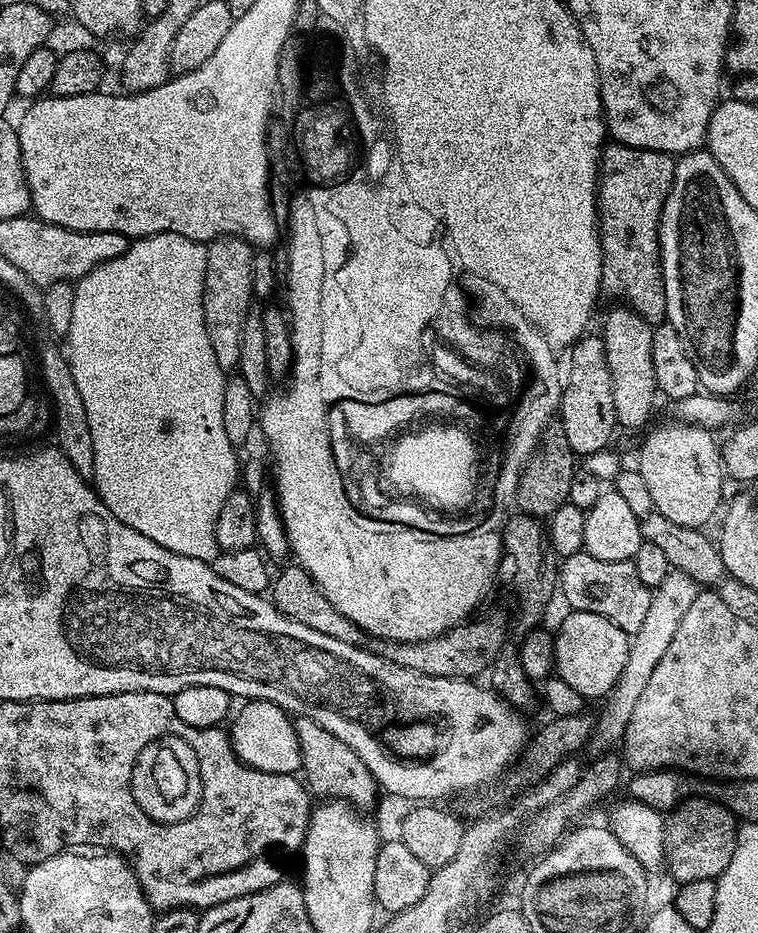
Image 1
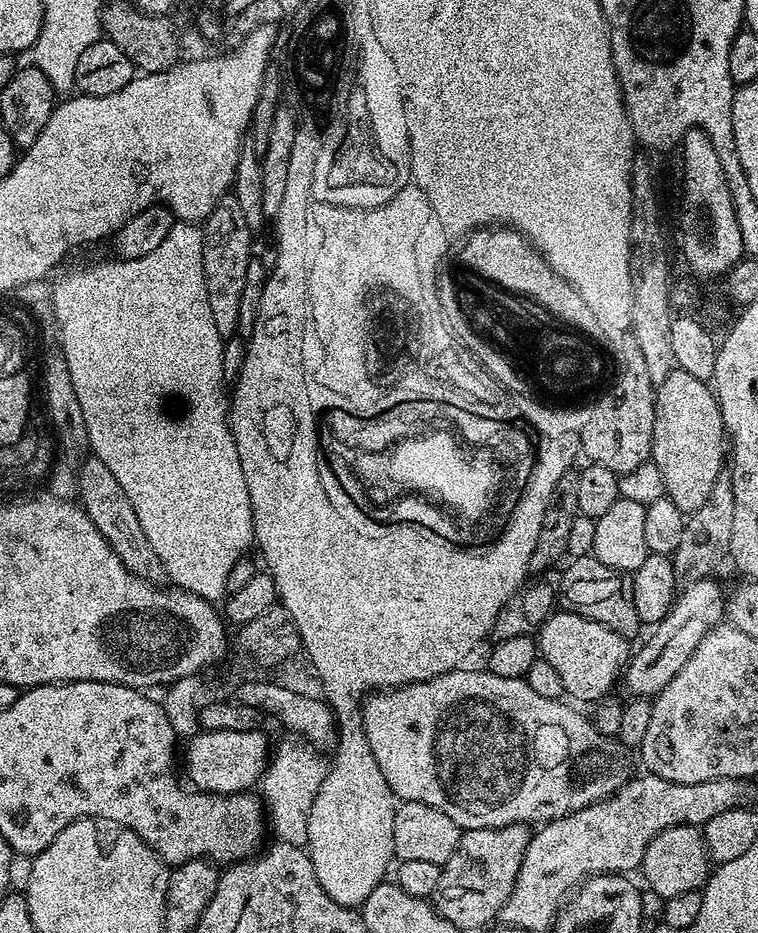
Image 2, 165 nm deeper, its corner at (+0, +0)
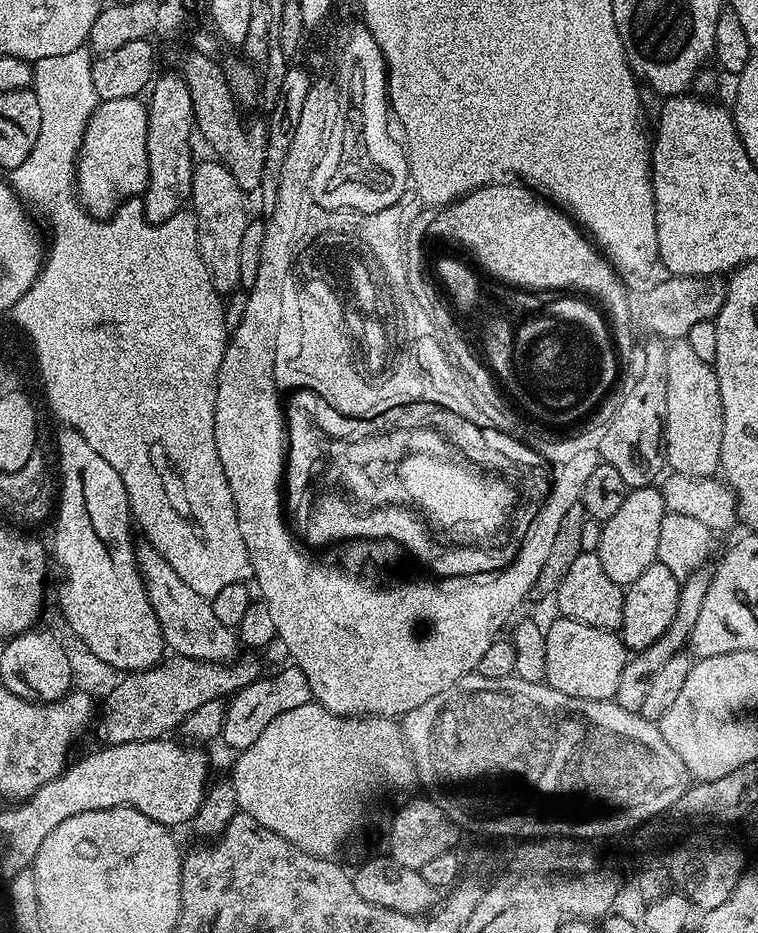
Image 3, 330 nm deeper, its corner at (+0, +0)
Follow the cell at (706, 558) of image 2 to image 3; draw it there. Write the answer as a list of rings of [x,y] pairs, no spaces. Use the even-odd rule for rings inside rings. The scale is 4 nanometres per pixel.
[[[699,572],[683,581],[680,586],[680,598],[678,600],[677,613],[674,614],[674,621],[670,624],[670,627],[663,634],[662,638],[658,638],[657,642],[651,644],[650,647],[646,647],[641,652],[637,652],[631,655],[628,659],[626,666],[622,670],[622,677],[618,680],[618,689],[615,690],[613,699],[616,704],[624,710],[628,710],[631,713],[640,712],[643,701],[646,699],[647,687],[650,678],[658,672],[659,667],[663,667],[674,654],[683,651],[691,639],[692,630],[697,624],[698,613],[702,608],[702,602],[706,598],[706,590],[712,576]]]

